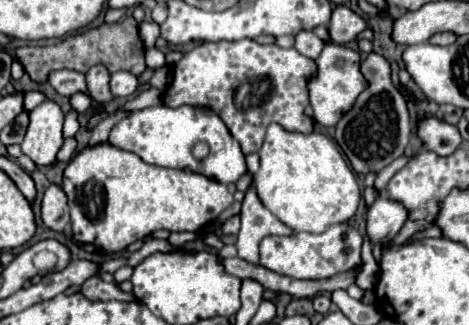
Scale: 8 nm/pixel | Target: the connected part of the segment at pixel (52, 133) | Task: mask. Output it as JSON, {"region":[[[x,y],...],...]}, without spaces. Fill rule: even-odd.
{"region":[[[44,100],[40,106],[28,112],[30,124],[24,136],[22,152],[32,158],[38,166],[50,166],[56,162],[56,152],[60,150],[62,138],[62,122],[64,112],[52,100]]]}

